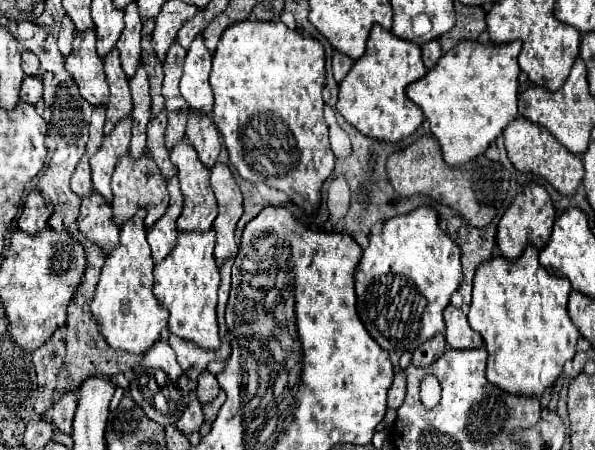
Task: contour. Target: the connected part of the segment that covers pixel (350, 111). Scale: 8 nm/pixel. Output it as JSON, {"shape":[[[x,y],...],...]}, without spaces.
{"shape":[[[372,26],[368,46],[362,58],[358,58],[348,72],[348,76],[340,84],[336,110],[344,116],[348,124],[352,124],[358,132],[368,138],[382,142],[398,142],[416,132],[422,124],[422,110],[406,96],[408,84],[420,80],[426,74],[426,66],[422,62],[420,46],[396,38],[392,32],[382,26]]]}

